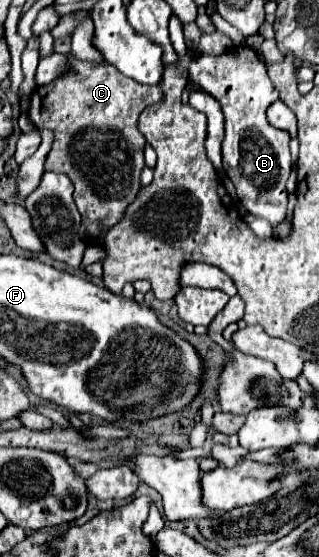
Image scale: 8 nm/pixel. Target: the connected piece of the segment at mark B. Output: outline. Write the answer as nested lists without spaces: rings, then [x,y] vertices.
[[[233,47],[231,51],[211,57],[195,55],[189,63],[189,79],[205,93],[221,103],[225,115],[225,139],[223,139],[223,171],[233,181],[237,197],[247,213],[265,219],[271,227],[285,221],[287,191],[285,183],[291,173],[289,133],[275,129],[267,123],[267,107],[279,99],[273,87],[265,63],[249,47]]]

